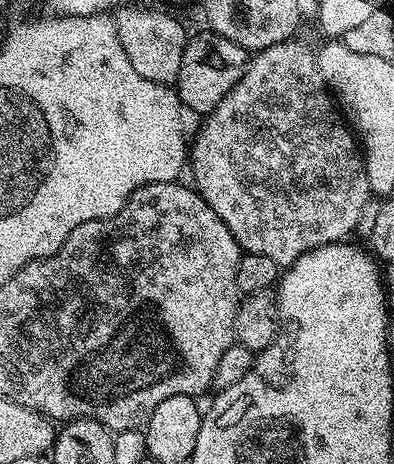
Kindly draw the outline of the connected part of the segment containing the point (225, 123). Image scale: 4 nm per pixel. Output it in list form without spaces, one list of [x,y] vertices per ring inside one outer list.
[[[292,38],[277,46],[269,46],[265,50],[254,53],[248,59],[247,68],[237,82],[237,86],[233,86],[233,90],[229,90],[229,94],[225,94],[225,98],[221,98],[221,102],[217,102],[217,106],[212,112],[206,113],[204,120],[207,121],[200,126],[195,140],[193,136],[193,143],[189,148],[189,172],[191,168],[191,176],[195,179],[193,181],[195,191],[201,198],[205,198],[205,202],[213,210],[213,214],[217,214],[217,218],[221,218],[221,222],[225,222],[225,226],[229,226],[233,238],[237,238],[240,249],[244,253],[265,254],[265,258],[273,258],[273,262],[277,262],[281,266],[290,266],[293,262],[297,262],[297,258],[301,258],[301,254],[314,248],[346,241],[350,237],[347,235],[355,227],[360,227],[365,206],[373,196],[369,178],[365,174],[361,145],[354,131],[341,115],[327,85],[323,83],[315,61],[316,53],[310,52],[305,45],[298,44],[297,41],[298,39]]]

